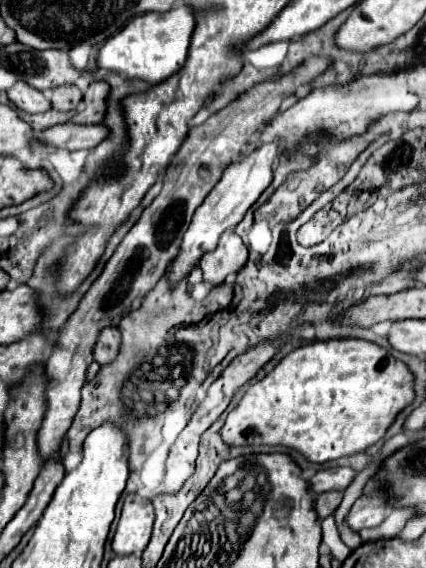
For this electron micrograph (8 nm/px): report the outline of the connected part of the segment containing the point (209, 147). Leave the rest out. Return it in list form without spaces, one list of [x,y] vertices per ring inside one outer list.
[[[309,57],[289,73],[279,73],[275,81],[263,81],[245,93],[241,93],[235,101],[231,101],[221,111],[213,113],[205,123],[193,127],[183,141],[181,149],[173,155],[169,169],[165,173],[165,183],[161,193],[145,207],[141,219],[131,227],[125,235],[113,257],[105,263],[101,275],[89,287],[85,297],[81,299],[75,313],[67,319],[67,323],[59,331],[57,345],[53,349],[53,357],[47,361],[49,379],[57,379],[57,387],[47,391],[49,407],[39,429],[39,451],[43,461],[55,457],[59,453],[61,441],[71,427],[77,407],[81,403],[81,387],[85,383],[87,357],[93,353],[97,337],[105,327],[117,327],[119,321],[133,309],[139,309],[143,295],[149,293],[157,281],[165,275],[169,261],[177,255],[183,233],[187,231],[195,209],[203,203],[207,193],[213,189],[223,169],[239,157],[239,151],[253,139],[253,135],[263,127],[271,117],[277,115],[281,103],[287,97],[301,93],[315,77],[323,75],[331,67],[331,59],[327,57]]]

